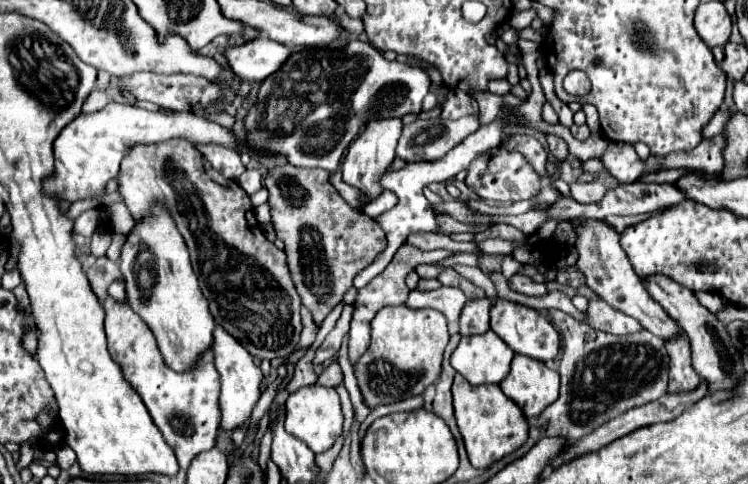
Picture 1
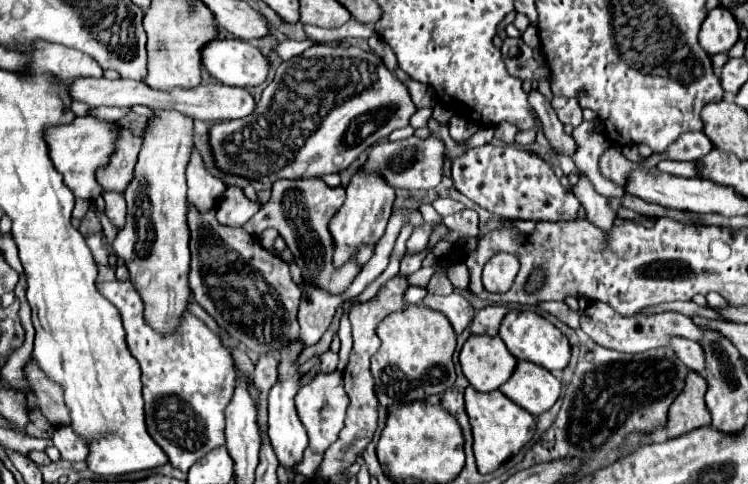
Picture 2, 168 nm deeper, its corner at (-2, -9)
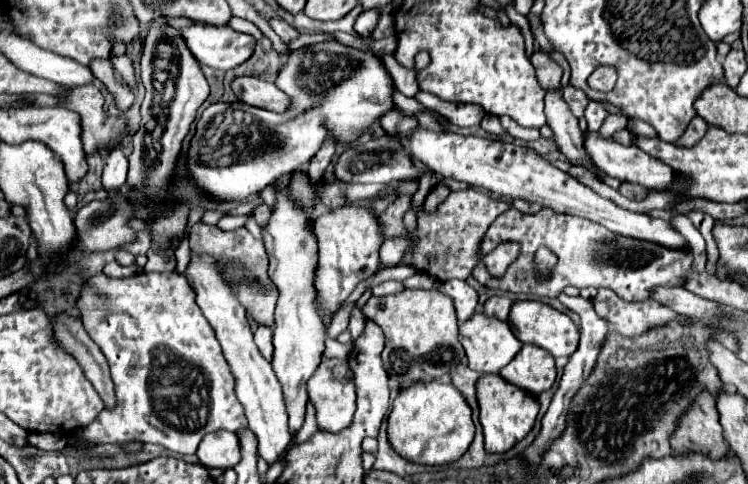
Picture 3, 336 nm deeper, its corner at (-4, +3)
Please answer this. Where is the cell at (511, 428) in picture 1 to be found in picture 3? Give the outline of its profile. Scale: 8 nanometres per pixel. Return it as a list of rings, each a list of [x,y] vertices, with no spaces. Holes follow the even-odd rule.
[[[485,374],[477,380],[477,402],[481,410],[479,422],[483,426],[487,454],[499,454],[511,450],[519,440],[523,440],[531,432],[539,412],[539,404],[529,392],[509,384],[499,374]]]

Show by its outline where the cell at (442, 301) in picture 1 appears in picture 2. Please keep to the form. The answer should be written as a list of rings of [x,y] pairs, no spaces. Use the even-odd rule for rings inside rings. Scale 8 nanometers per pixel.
[[[457,292],[449,294],[449,296],[427,294],[423,304],[433,308],[433,310],[437,310],[437,312],[441,312],[441,314],[445,314],[457,334],[461,334],[471,324],[473,316],[475,316],[473,306],[461,294],[457,294]]]

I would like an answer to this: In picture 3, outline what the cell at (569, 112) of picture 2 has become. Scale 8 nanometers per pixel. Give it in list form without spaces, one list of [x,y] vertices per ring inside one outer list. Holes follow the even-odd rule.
[[[571,84],[565,86],[565,88],[561,90],[561,94],[565,96],[565,102],[569,104],[571,112],[573,112],[577,118],[581,118],[581,116],[583,116],[583,110],[585,110],[585,106],[587,106],[587,102],[589,102],[589,98],[587,98],[581,90],[573,88]]]

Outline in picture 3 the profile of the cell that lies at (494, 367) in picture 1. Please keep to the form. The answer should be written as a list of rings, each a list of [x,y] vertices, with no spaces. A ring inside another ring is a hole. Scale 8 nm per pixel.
[[[481,312],[473,314],[473,318],[459,328],[459,342],[467,352],[469,368],[479,374],[499,374],[501,368],[505,368],[521,350],[521,342],[515,338],[507,322],[501,322],[493,316],[485,316]]]

